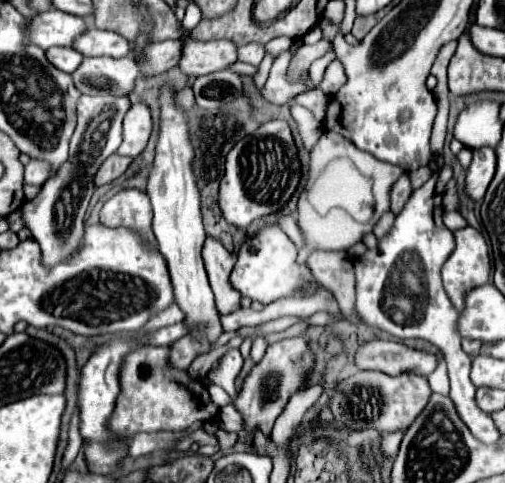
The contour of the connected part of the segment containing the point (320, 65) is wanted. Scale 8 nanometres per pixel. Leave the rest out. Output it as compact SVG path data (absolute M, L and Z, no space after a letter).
M328 51L324 57L320 57L320 59L316 59L316 61L312 63L312 67L310 67L310 79L312 79L312 85L314 85L314 87L320 87L322 79L324 79L324 71L326 71L326 67L328 67L334 59L336 59L336 53L334 53L334 51Z

